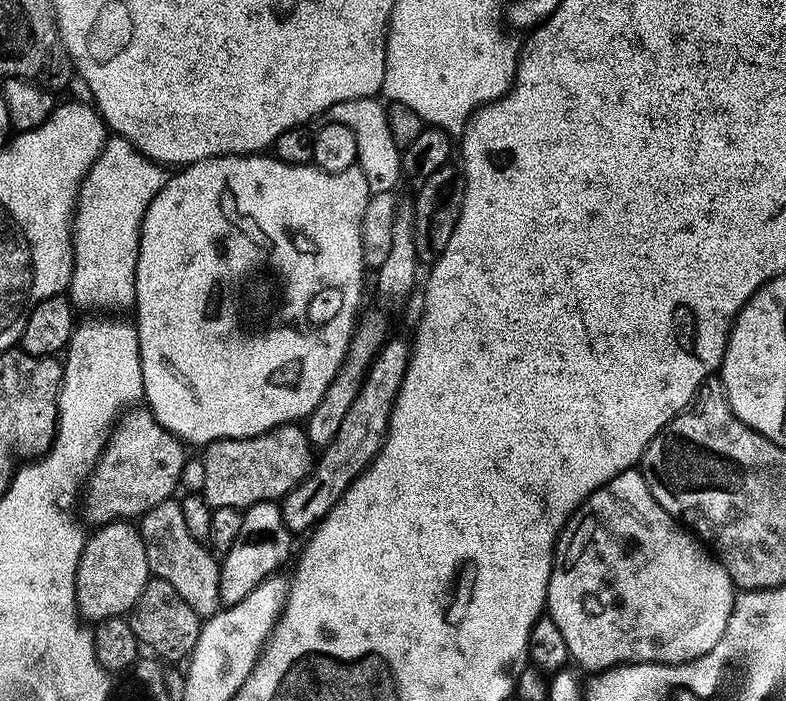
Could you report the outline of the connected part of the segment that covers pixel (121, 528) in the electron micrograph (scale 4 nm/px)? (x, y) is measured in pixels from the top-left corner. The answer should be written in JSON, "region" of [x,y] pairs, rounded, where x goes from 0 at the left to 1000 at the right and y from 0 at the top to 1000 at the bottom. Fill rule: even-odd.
{"region":[[[142,742],[126,749],[107,772],[107,783],[97,809],[97,872],[108,886],[126,887],[141,879],[167,874],[191,817],[186,785],[177,752],[162,742]]]}

